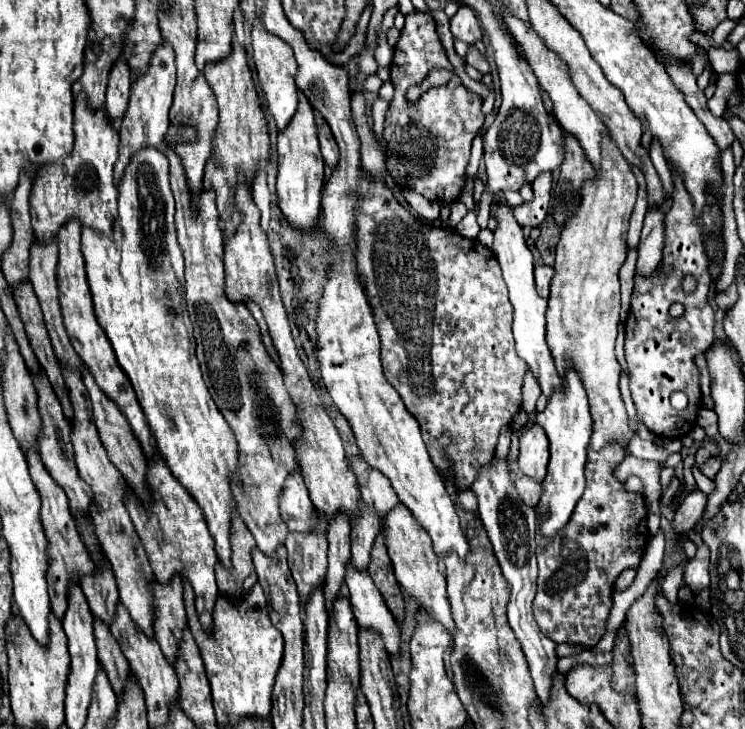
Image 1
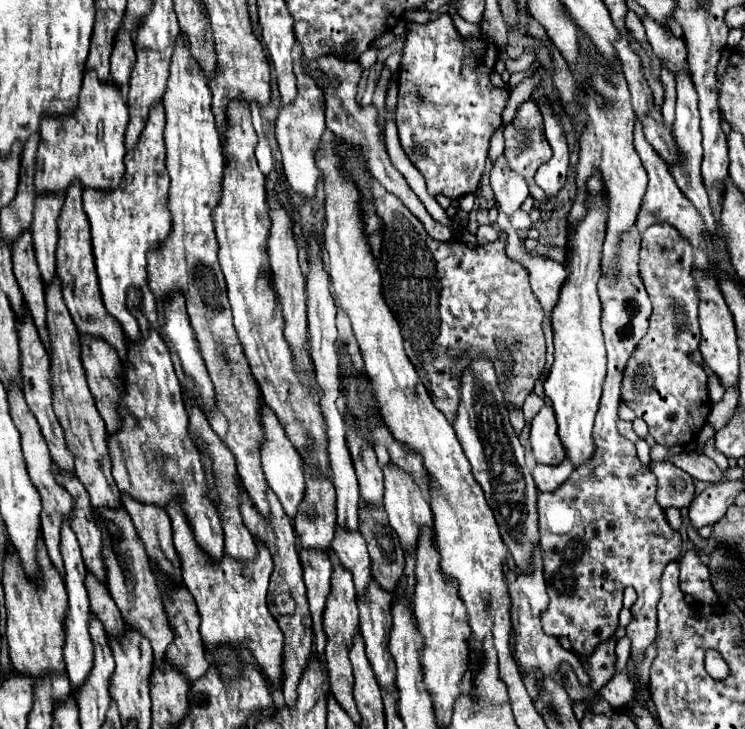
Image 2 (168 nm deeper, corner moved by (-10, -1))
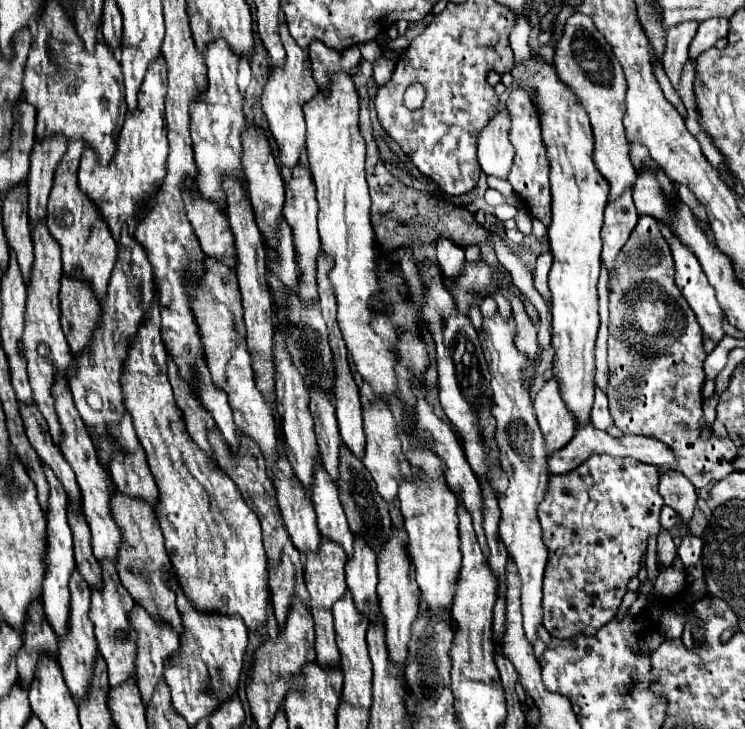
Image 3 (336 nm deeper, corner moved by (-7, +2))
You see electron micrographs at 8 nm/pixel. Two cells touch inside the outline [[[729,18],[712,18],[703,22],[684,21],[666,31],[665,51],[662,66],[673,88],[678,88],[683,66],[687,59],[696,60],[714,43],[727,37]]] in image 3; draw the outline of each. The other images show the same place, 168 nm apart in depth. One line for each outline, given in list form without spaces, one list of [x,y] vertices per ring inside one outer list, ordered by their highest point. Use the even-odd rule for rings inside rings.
[[[712,18],[699,22],[696,36],[692,39],[688,48],[689,59],[695,61],[696,57],[699,57],[701,53],[714,48],[716,41],[727,37],[728,30],[729,18]]]
[[[684,21],[666,31],[665,51],[661,61],[662,66],[673,88],[678,88],[681,81],[683,66],[688,57],[689,45],[696,36],[699,22]]]

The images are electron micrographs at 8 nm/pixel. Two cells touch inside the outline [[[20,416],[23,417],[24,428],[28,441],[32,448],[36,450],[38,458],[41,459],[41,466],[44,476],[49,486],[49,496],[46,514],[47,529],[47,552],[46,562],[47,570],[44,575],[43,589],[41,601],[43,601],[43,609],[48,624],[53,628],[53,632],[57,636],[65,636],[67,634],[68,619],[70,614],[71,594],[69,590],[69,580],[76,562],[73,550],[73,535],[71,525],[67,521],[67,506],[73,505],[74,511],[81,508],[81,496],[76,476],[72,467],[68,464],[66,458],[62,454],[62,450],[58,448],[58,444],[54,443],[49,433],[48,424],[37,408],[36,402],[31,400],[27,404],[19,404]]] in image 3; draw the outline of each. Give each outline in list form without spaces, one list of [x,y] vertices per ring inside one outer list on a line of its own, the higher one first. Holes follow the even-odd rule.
[[[31,400],[27,404],[20,403],[19,410],[32,448],[36,450],[38,458],[52,469],[56,478],[64,486],[69,504],[73,505],[74,511],[78,511],[81,508],[81,496],[76,476],[67,459],[64,458],[62,450],[58,448],[57,443],[54,443],[40,408],[37,408],[34,400]]]
[[[41,460],[41,466],[49,486],[49,496],[46,514],[47,570],[44,575],[40,599],[43,601],[43,609],[48,624],[51,625],[53,632],[55,632],[57,636],[63,637],[67,634],[70,614],[71,594],[69,590],[69,580],[71,580],[73,569],[76,568],[73,550],[73,535],[71,525],[68,525],[67,521],[67,506],[69,504],[69,499],[64,486],[60,483],[59,479],[56,478],[56,475],[52,472],[52,469],[49,468],[48,464],[45,464],[45,462]]]

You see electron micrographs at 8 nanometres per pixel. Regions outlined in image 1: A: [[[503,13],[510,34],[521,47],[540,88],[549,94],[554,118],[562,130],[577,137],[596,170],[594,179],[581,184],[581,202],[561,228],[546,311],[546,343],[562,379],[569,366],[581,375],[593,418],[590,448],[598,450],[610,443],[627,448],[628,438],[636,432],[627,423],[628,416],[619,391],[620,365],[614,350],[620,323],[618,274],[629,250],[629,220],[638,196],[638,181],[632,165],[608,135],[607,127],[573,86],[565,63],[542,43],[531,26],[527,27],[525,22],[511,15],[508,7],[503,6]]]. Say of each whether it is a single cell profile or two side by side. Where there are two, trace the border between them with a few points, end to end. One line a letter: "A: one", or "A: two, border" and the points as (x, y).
A: two, border (607, 133), (600, 138), (597, 170)

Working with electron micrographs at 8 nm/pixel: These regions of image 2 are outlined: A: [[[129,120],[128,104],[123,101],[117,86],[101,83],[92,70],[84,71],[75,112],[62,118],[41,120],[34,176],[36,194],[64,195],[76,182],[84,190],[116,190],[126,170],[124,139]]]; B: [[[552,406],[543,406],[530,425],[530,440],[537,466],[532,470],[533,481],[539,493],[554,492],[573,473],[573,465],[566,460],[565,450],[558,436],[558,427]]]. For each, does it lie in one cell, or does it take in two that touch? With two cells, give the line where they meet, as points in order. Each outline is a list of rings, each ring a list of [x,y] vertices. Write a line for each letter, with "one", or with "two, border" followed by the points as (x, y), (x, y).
A: one
B: two, border (565, 459), (554, 465), (537, 464)

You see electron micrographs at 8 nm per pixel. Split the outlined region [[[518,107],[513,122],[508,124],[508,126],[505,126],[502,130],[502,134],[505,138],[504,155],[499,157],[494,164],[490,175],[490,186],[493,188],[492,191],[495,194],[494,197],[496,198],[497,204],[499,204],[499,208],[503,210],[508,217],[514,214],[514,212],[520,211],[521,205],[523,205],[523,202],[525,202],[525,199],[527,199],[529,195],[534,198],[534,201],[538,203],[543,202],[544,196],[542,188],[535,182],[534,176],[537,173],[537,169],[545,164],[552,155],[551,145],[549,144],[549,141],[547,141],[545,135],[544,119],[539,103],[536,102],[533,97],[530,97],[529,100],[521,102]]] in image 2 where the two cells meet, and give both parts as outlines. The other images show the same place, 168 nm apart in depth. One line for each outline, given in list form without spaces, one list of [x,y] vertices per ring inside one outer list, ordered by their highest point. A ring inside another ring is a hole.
[[[530,97],[529,100],[521,102],[518,107],[513,122],[502,130],[505,138],[503,156],[506,157],[512,172],[516,172],[516,174],[521,175],[525,179],[529,193],[534,198],[534,201],[541,203],[544,200],[543,191],[535,182],[534,176],[537,173],[537,169],[551,158],[552,148],[545,135],[544,119],[539,103],[533,97]]]
[[[499,157],[491,170],[490,186],[499,208],[506,216],[520,211],[521,205],[530,195],[528,185],[521,175],[512,172],[506,157]]]

